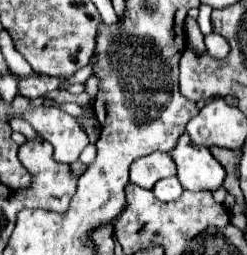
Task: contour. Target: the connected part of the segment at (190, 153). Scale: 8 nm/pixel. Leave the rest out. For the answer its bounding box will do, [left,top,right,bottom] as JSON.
[172,135,226,193]

